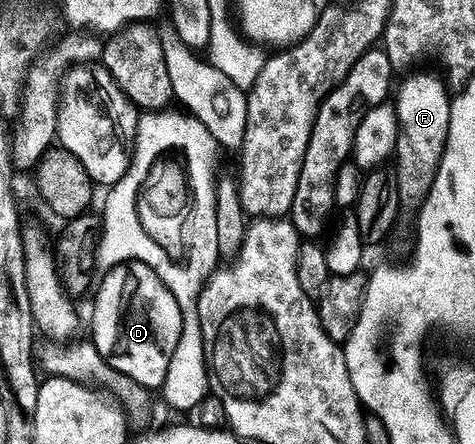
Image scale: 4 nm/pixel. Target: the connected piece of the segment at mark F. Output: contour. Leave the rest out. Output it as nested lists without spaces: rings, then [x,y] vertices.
[[[417,74],[404,76],[407,78],[400,85],[398,82],[397,92],[394,94],[396,97],[393,97],[395,114],[399,120],[399,134],[393,154],[393,172],[399,196],[399,216],[403,219],[414,218],[425,203],[435,182],[449,135],[452,94],[448,86],[440,78],[439,82],[431,75]]]

